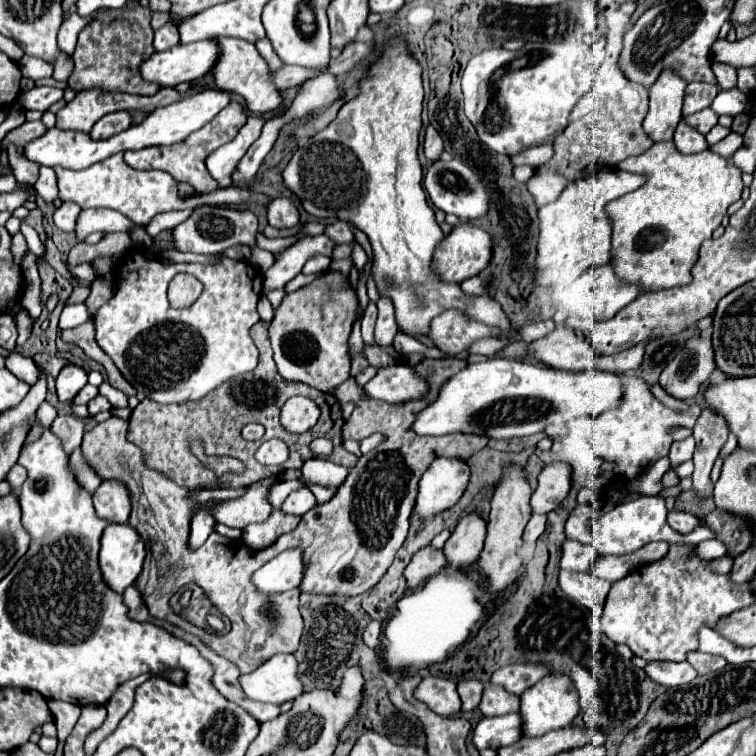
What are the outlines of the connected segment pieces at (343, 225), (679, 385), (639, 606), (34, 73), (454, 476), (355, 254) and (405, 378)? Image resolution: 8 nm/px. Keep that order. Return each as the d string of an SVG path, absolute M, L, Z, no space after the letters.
M336 221L325 229L325 234L336 244L351 243L355 241L354 234L347 222Z
M697 336L691 338L681 348L680 354L676 354L665 366L659 376L659 384L669 396L677 400L687 400L699 392L699 386L711 376L713 370L715 360L711 340Z
M671 544L669 552L651 564L639 566L629 576L617 580L611 584L601 626L603 632L615 642L615 644L627 644L635 656L641 656L643 660L669 660L669 662L683 662L687 660L689 652L695 652L699 646L699 628L709 626L715 630L717 622L723 616L729 616L745 606L755 604L755 594L747 584L735 584L727 576L721 576L713 570L709 570L709 562L697 556L693 544Z
M23 56L19 62L19 68L23 72L25 78L31 80L39 80L39 78L49 78L53 74L53 64L45 62L39 58L31 58L31 56Z
M435 458L419 482L415 514L431 518L449 510L467 490L471 478L469 466L459 458Z
M354 244L353 251L351 253L351 257L353 259L353 263L356 266L359 278L361 277L362 269L365 266L368 257L365 253L365 251L362 249L362 247L359 244Z
M385 366L377 372L373 380L367 382L365 392L371 398L395 404L425 398L429 392L429 382L421 378L413 366Z

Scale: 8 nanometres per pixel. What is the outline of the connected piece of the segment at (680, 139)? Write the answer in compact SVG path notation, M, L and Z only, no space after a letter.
M683 120L679 122L679 126L673 134L673 140L675 140L675 146L679 148L679 152L683 152L683 154L697 154L697 152L703 152L705 148L709 148L705 136L699 134L689 124L685 124Z

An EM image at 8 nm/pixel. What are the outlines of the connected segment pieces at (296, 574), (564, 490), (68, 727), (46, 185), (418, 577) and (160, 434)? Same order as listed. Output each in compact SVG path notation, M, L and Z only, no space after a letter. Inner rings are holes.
M289 548L269 560L263 568L257 570L253 582L263 592L283 592L297 588L305 576L305 562L301 548Z
M567 462L547 464L539 474L539 486L531 496L531 508L537 514L555 510L571 490L571 466Z
M49 700L49 706L51 706L51 712L55 714L57 739L65 741L80 717L81 707L61 700Z
M39 168L39 180L35 182L35 190L41 198L45 198L45 202L53 202L57 198L57 176L53 168Z
M431 544L421 548L405 568L405 578L409 588L421 586L429 576L437 574L447 564L447 558L441 548L433 548Z
M257 322L251 328L251 338L255 340L257 348L259 348L259 364L253 372L237 376L221 386L217 386L215 390L211 390L205 398L195 400L195 402L183 402L183 404L157 404L149 398L141 400L137 404L137 408L131 412L129 416L129 432L127 432L127 440L137 444L145 456L147 456L147 464L163 474L167 474L173 482L177 482L179 486L211 486L215 484L219 478L215 476L213 470L209 470L201 460L197 460L189 450L187 444L193 438L201 438L205 444L205 454L207 456L231 456L237 458L245 464L245 472L243 474L223 474L221 482L227 484L227 488L247 488L253 482L259 482L263 478L269 476L277 476L283 470L289 468L301 468L305 460L313 458L313 452L309 450L311 440L325 436L335 444L335 462L341 466L355 466L357 458L353 454L349 454L343 448L343 436L341 436L341 426L343 426L343 418L341 418L341 406L339 402L333 398L333 394L323 394L319 390L311 390L309 386L299 386L299 384L291 384L287 386L279 374L275 374L275 362L273 362L273 354L271 354L271 344L269 344L269 334L267 334L267 324L265 322ZM291 396L307 396L311 398L319 410L319 422L303 432L303 434L291 434L285 432L285 428L279 422L279 410L285 404L287 398ZM249 422L259 422L265 426L265 436L257 442L247 442L241 438L241 428ZM271 438L279 438L289 446L289 458L285 464L281 466L263 466L255 460L255 450L259 448L261 442L271 440Z

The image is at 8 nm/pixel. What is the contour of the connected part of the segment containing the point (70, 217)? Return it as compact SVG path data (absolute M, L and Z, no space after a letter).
M63 202L55 210L55 214L53 214L53 222L63 232L73 232L75 230L75 220L77 220L79 212L81 212L81 208L75 206L75 202Z

